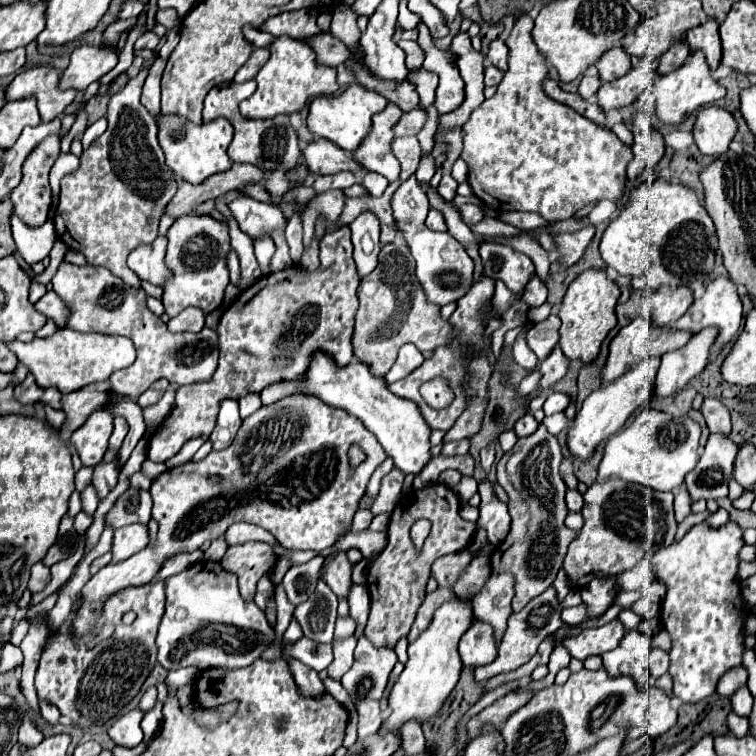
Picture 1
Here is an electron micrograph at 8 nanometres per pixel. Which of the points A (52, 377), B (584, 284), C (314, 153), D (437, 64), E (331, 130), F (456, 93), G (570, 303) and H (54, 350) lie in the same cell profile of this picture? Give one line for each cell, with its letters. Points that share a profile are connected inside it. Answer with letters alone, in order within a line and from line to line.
A H
B G
C
D F
E

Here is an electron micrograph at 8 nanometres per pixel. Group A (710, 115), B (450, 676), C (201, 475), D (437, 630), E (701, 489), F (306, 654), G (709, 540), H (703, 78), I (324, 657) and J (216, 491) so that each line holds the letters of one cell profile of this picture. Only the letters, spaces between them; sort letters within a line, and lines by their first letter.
A
B D
C J
E
F I
G
H

